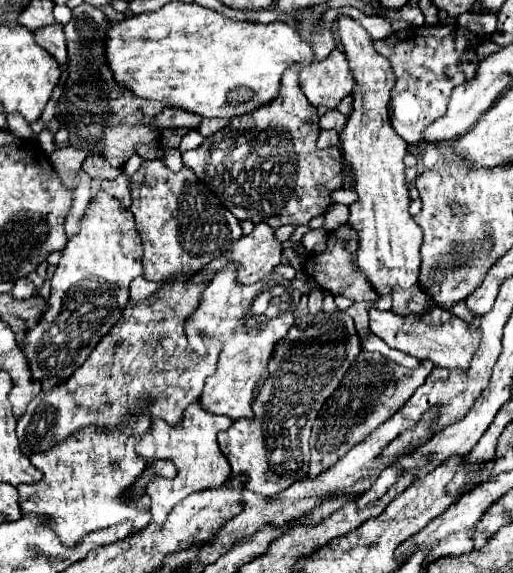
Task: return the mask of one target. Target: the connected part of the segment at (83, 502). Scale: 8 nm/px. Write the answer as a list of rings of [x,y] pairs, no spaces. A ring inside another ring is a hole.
[[[133,416],[133,420],[109,430],[81,428],[81,432],[75,432],[55,448],[43,454],[33,454],[31,464],[43,472],[43,480],[33,486],[17,486],[21,512],[43,516],[47,522],[51,522],[49,528],[67,548],[79,544],[79,540],[89,532],[97,532],[127,520],[133,522],[131,532],[143,530],[151,522],[149,496],[141,494],[141,498],[133,500],[127,496],[127,492],[145,470],[145,462],[135,454],[135,444],[139,442],[141,434],[149,430],[149,426],[151,420],[147,416]]]

